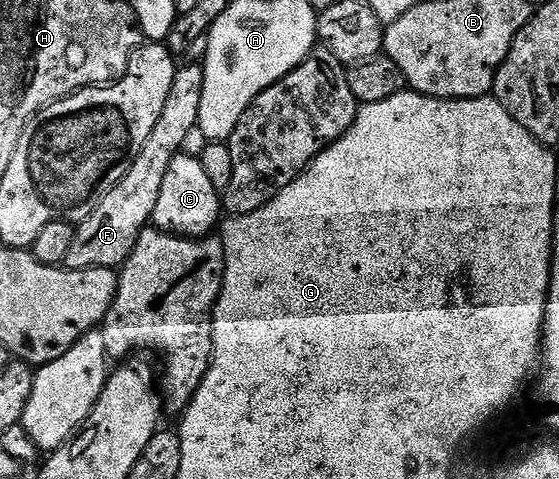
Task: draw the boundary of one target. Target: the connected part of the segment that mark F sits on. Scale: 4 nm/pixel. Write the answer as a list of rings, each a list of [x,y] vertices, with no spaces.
[[[199,62],[177,66],[174,86],[166,96],[166,106],[162,108],[162,117],[158,117],[142,153],[134,157],[130,169],[94,205],[94,209],[85,219],[75,224],[74,241],[70,244],[70,253],[66,253],[63,266],[69,269],[90,269],[91,267],[110,267],[119,269],[130,257],[138,237],[152,222],[154,205],[158,205],[158,192],[162,190],[162,180],[170,161],[184,150],[186,133],[200,122],[198,109],[202,105],[202,85],[204,69]]]

